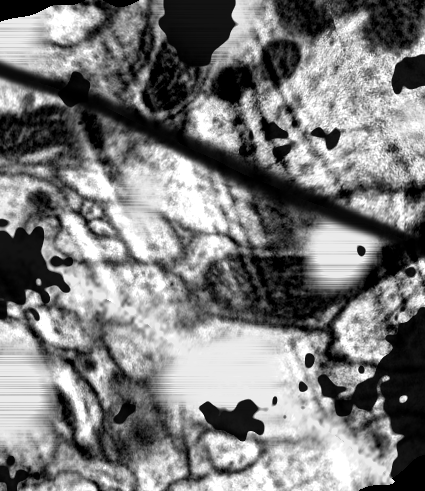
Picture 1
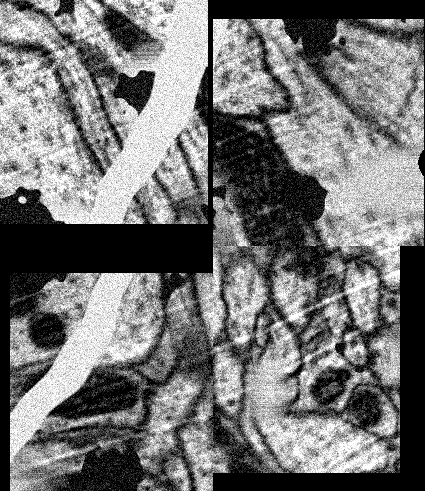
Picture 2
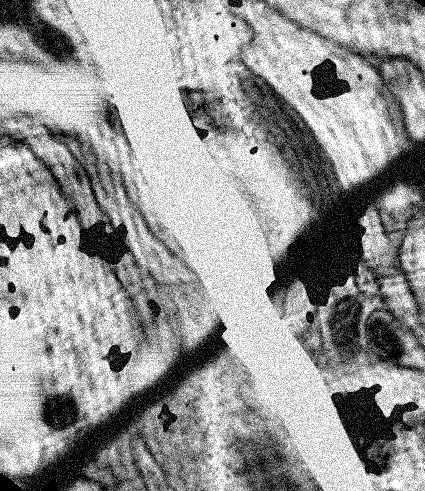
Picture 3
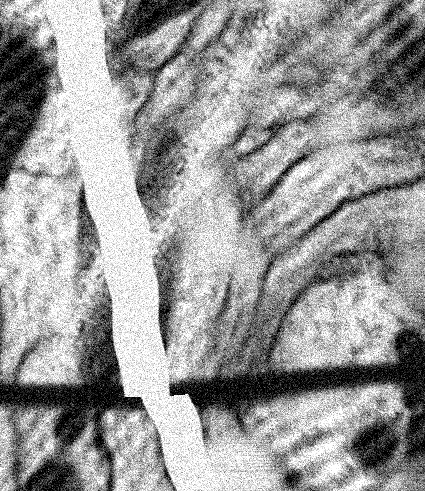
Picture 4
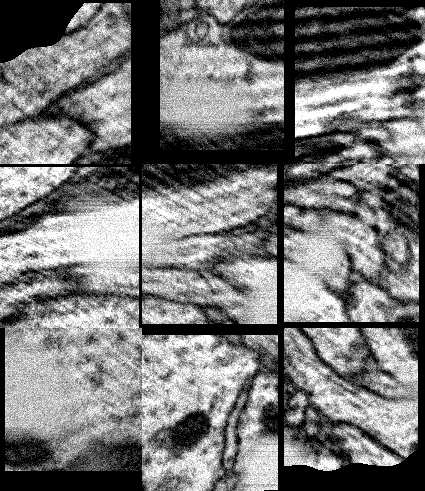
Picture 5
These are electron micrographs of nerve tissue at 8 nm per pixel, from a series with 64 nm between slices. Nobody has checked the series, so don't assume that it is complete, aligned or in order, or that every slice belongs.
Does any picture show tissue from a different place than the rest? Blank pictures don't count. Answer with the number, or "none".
none

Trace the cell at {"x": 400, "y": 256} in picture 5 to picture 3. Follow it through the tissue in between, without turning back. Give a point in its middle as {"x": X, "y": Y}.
{"x": 312, "y": 337}

